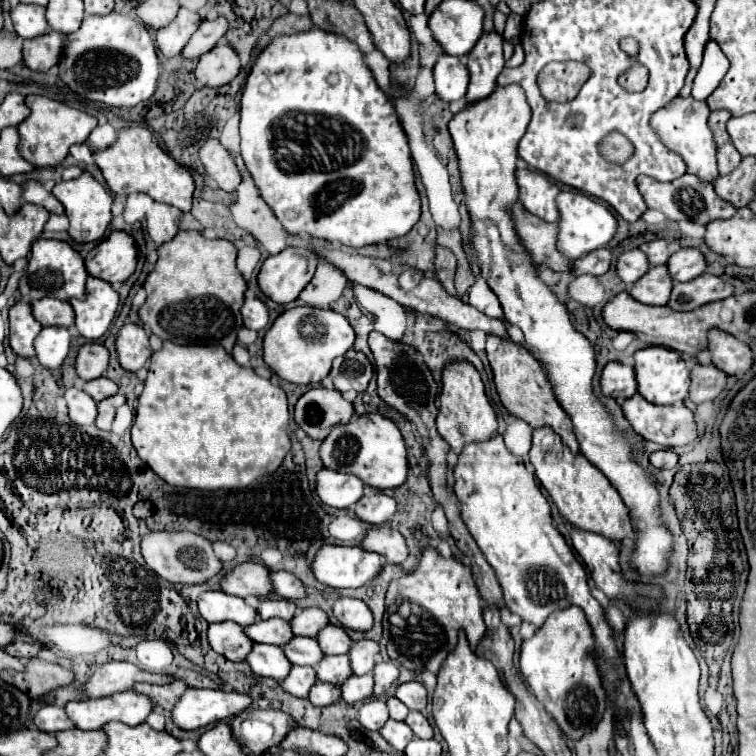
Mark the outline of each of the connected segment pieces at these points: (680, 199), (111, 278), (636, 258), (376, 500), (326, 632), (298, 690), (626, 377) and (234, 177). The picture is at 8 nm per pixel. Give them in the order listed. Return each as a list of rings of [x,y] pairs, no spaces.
[[[685,173],[683,177],[679,177],[675,181],[669,181],[669,183],[661,183],[661,181],[655,181],[651,177],[641,175],[641,177],[637,177],[637,187],[639,187],[641,195],[645,197],[647,207],[665,213],[665,217],[671,219],[671,221],[689,219],[689,221],[695,221],[699,225],[707,225],[707,223],[711,223],[715,219],[731,219],[735,215],[735,211],[737,211],[735,205],[723,201],[713,191],[711,183],[703,183],[699,177],[689,175],[689,173]]]
[[[113,231],[97,243],[85,257],[85,269],[91,277],[107,283],[127,281],[137,267],[137,247],[129,233]]]
[[[639,249],[627,251],[617,259],[617,275],[627,285],[633,285],[635,281],[639,281],[649,269],[651,269],[651,265],[647,263],[647,255],[643,255],[643,251],[639,251]]]
[[[379,493],[373,497],[361,497],[355,505],[355,515],[369,525],[385,525],[397,511],[397,503],[393,497]]]
[[[327,625],[323,627],[323,631],[319,631],[319,635],[315,637],[321,651],[325,651],[327,655],[337,655],[337,653],[347,653],[349,651],[349,635],[345,633],[343,627],[337,627],[337,625]]]
[[[293,665],[289,675],[285,679],[279,681],[281,689],[295,695],[295,697],[307,697],[309,689],[315,685],[317,675],[313,667],[301,667],[301,665]]]
[[[607,363],[601,373],[601,393],[615,399],[627,399],[637,393],[635,369],[623,363]]]
[[[207,139],[199,147],[199,157],[205,167],[205,175],[215,181],[215,185],[223,191],[235,191],[241,183],[241,175],[233,163],[231,153],[217,141]]]

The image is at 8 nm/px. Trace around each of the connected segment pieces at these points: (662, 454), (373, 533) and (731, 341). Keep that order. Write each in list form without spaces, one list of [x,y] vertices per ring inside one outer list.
[[[659,449],[651,453],[651,465],[657,469],[673,469],[677,465],[677,455],[671,449]]]
[[[391,527],[369,529],[361,547],[367,551],[375,551],[375,553],[383,555],[389,563],[403,563],[409,555],[405,537]]]
[[[711,331],[709,351],[713,355],[713,365],[727,375],[743,375],[753,367],[753,353],[749,345],[725,331]]]

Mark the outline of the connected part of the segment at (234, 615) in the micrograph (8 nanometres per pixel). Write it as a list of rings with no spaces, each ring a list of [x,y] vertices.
[[[207,591],[199,595],[197,607],[201,617],[207,623],[221,623],[221,621],[235,621],[239,625],[249,625],[255,621],[257,611],[249,607],[241,597],[227,595],[223,591]]]

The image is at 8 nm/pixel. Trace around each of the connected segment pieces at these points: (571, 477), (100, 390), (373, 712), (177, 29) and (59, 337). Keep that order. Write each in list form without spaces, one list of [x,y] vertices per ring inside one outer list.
[[[537,427],[533,429],[533,445],[529,451],[529,461],[535,467],[535,475],[557,505],[559,513],[579,529],[587,529],[599,535],[605,535],[613,541],[621,541],[625,537],[633,539],[633,527],[629,519],[629,511],[621,499],[621,495],[607,483],[607,477],[601,475],[593,463],[587,461],[581,453],[573,453],[563,445],[561,437],[553,433],[553,429]]]
[[[99,377],[99,379],[93,379],[93,381],[83,383],[83,391],[89,393],[95,401],[103,401],[103,399],[115,395],[115,393],[119,391],[119,387],[117,387],[111,379],[107,379],[107,377]]]
[[[369,699],[359,707],[359,723],[369,731],[379,731],[389,719],[383,699]]]
[[[181,9],[177,13],[177,17],[163,29],[157,31],[157,47],[165,57],[175,57],[183,51],[183,47],[187,45],[187,41],[191,39],[191,35],[199,29],[201,17],[195,11],[189,9]]]
[[[43,327],[39,339],[35,339],[37,359],[43,367],[57,369],[65,361],[71,345],[71,331],[65,327]]]

